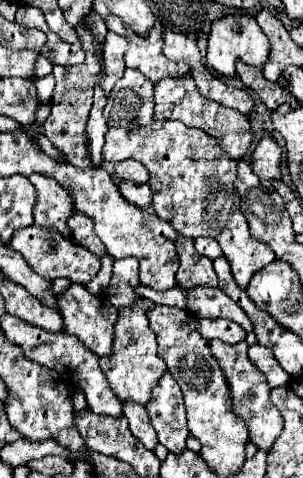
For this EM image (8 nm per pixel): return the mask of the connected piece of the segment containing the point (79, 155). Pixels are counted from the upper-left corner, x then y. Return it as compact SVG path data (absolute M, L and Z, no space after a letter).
M89 17L83 25L77 27L81 45L87 53L85 61L81 65L75 67L61 67L61 65L53 65L53 77L55 77L55 89L53 89L53 97L51 97L51 115L47 117L43 129L45 129L45 137L59 145L59 149L63 149L63 153L67 153L67 161L79 169L89 169L91 165L91 157L87 151L87 117L91 111L91 103L93 103L93 87L99 75L99 59L95 57L95 47L93 47L93 35L99 37L99 41L105 41L107 35L107 27L103 23L101 17Z

